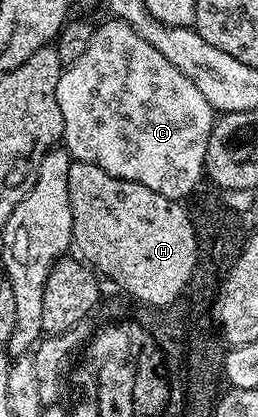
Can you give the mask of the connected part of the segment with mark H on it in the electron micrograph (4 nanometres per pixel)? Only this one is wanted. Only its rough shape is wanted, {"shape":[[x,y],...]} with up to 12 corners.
{"shape":[[72,161],[74,249],[147,308],[193,276],[188,207]]}

